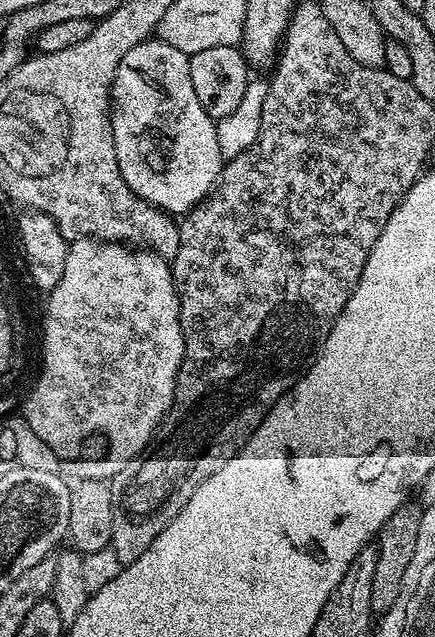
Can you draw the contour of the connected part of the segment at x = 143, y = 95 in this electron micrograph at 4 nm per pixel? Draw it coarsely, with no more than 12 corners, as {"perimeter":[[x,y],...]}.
{"perimeter":[[173,44],[125,52],[111,85],[117,168],[182,216],[225,165]]}

